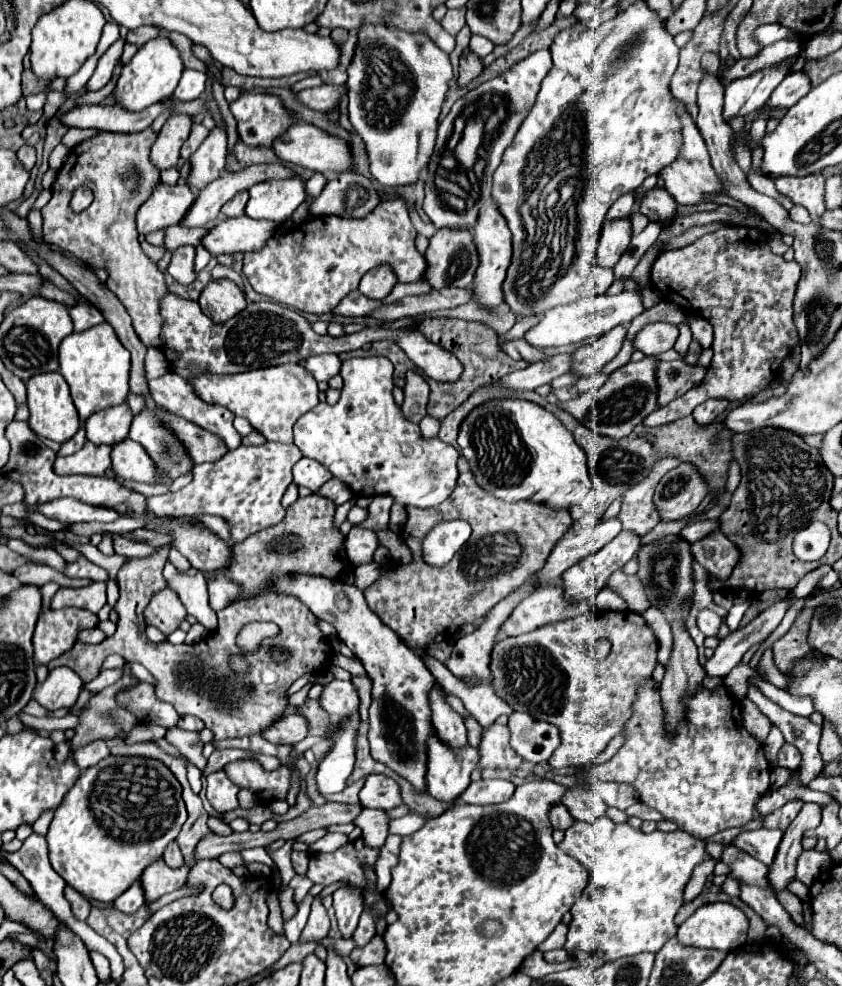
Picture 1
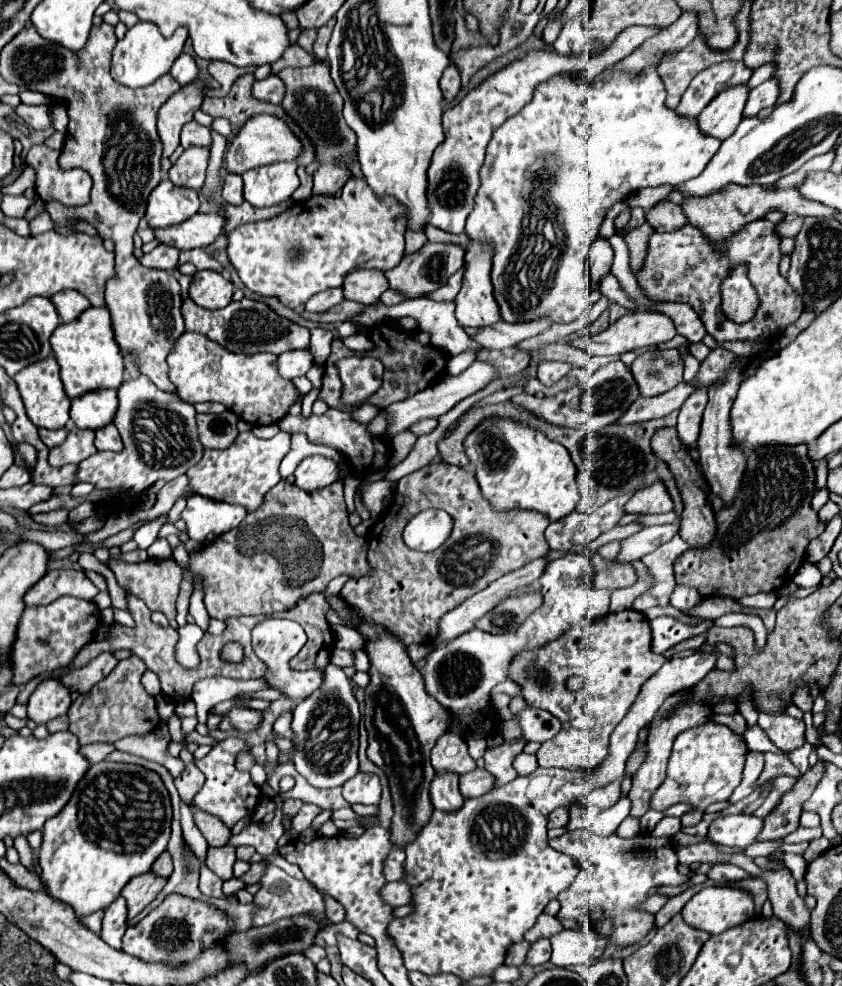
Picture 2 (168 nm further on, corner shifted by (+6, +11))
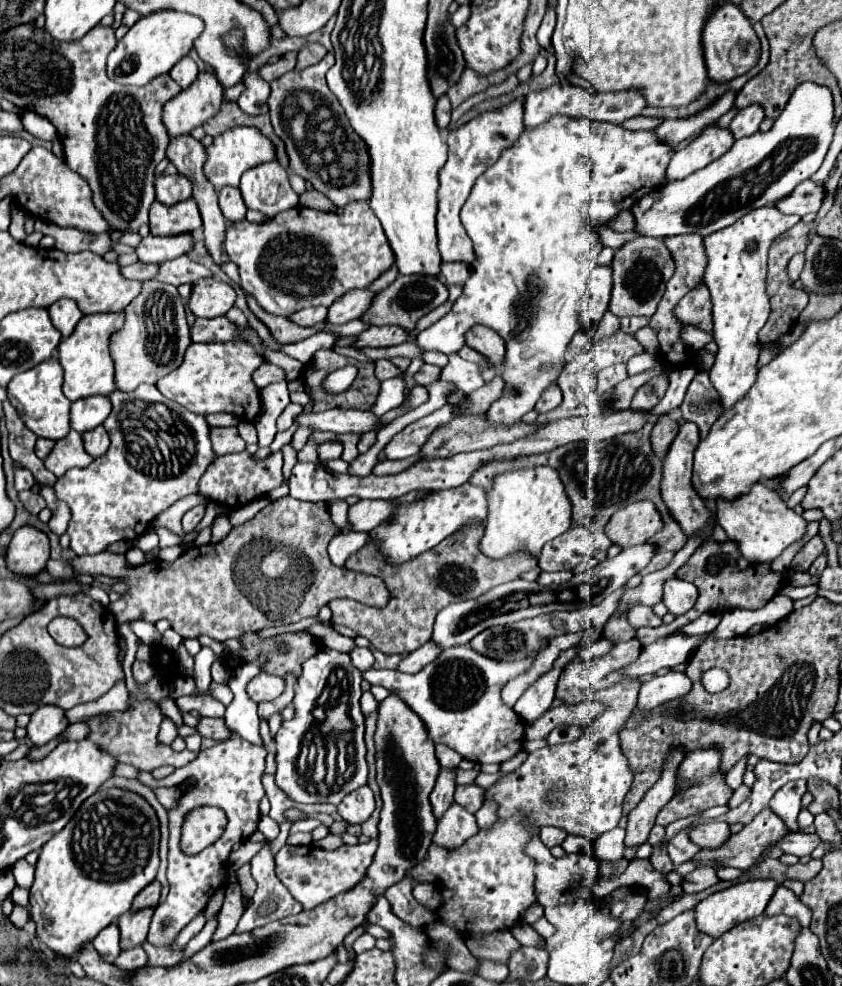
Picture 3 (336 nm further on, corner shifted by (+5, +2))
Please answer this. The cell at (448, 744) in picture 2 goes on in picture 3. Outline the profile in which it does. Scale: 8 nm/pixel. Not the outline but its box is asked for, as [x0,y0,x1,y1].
[429,769,455,821]

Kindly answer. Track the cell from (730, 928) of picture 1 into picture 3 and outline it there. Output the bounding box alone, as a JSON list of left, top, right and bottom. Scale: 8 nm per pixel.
[695,879,777,937]

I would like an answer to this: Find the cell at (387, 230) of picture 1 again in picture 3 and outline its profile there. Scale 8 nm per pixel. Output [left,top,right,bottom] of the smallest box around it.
[225,201,391,317]

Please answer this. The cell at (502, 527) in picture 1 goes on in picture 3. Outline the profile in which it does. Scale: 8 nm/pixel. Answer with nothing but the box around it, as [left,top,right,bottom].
[329,525,537,655]

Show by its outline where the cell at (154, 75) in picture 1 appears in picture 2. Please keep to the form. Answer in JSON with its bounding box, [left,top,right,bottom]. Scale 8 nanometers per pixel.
[112,22,188,88]

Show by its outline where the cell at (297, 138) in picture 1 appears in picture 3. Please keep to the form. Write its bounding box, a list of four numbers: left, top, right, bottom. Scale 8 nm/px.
[203,127,275,191]

